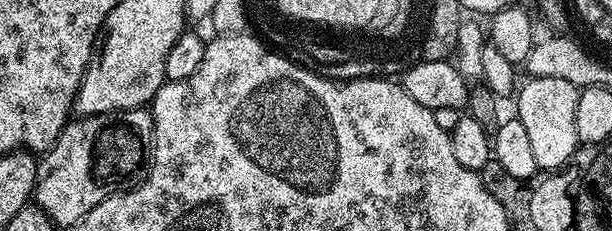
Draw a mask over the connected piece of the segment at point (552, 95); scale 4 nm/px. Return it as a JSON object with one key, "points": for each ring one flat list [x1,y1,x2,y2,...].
{"points":[[533,76,525,79,519,85,515,93,516,100,515,119,522,122,522,127,526,130,526,135,530,137,530,146,532,147,534,158,538,162,540,170,559,170,571,160,575,154,580,139,578,138,578,129,574,126,574,113,578,111,578,98,580,89,574,86,574,82,565,82,562,78,538,78]]}

